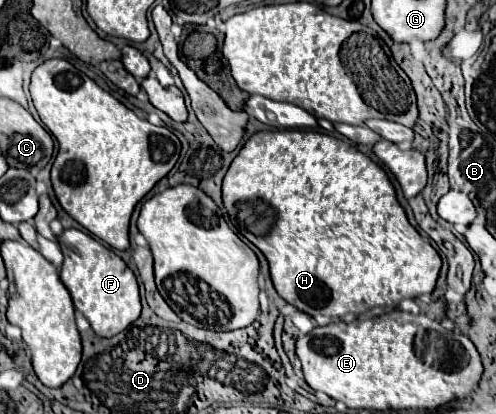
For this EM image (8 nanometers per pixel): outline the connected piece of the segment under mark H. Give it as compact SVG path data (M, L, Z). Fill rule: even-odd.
M265 130L253 134L223 178L223 206L233 226L255 244L269 262L277 294L309 316L365 314L373 306L431 294L441 258L423 242L397 202L385 170L347 140L315 130Z

